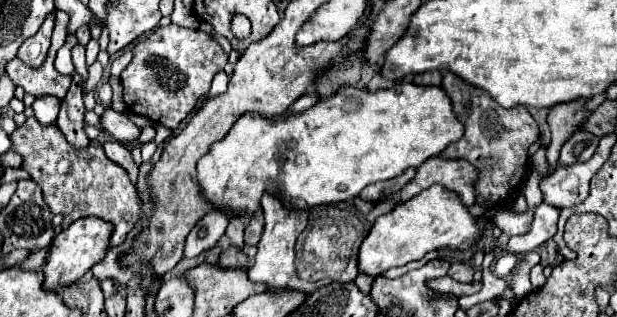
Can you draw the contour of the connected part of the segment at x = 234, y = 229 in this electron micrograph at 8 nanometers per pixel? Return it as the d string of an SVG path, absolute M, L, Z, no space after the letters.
M235 217L233 218L226 231L225 235L229 239L230 244L233 247L238 249L243 249L244 243L244 230L245 230L245 221L242 218Z

